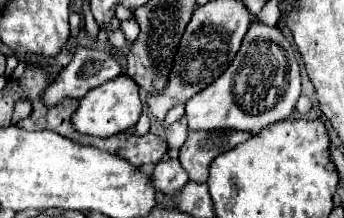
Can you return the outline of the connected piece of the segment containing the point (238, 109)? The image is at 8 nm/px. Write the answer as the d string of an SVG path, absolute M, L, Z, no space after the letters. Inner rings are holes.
M252 23L232 65L208 85L208 89L200 91L186 103L184 117L188 121L188 131L236 129L256 135L268 125L288 119L298 97L300 65L292 43L278 27ZM280 53L288 53L288 57L282 57Z

